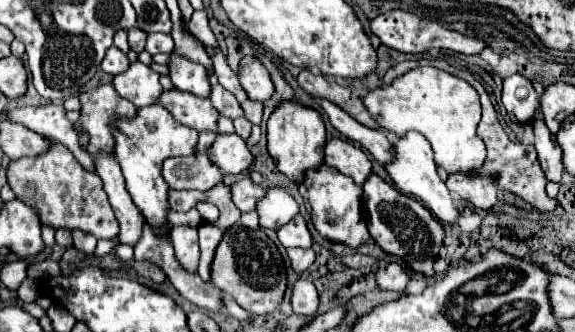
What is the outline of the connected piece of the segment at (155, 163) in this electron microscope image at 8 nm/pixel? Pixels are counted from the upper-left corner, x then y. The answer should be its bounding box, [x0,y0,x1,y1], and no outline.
[116,105,198,239]

